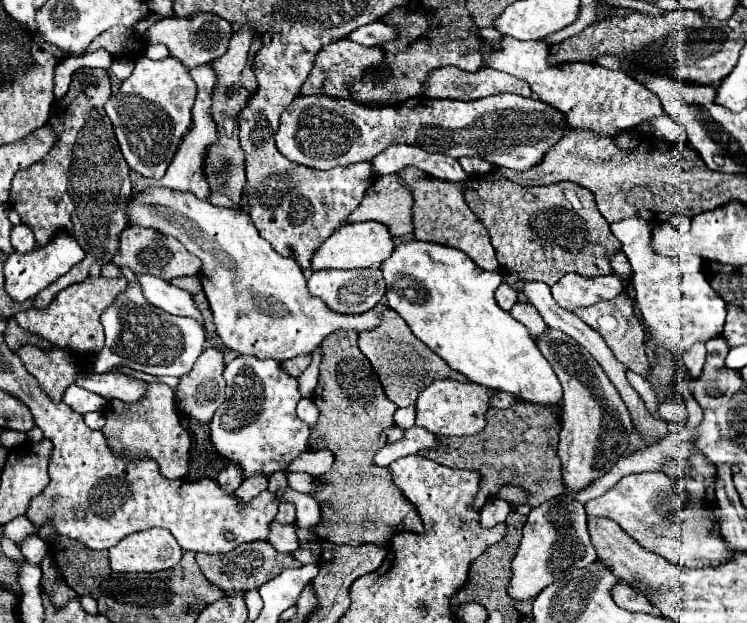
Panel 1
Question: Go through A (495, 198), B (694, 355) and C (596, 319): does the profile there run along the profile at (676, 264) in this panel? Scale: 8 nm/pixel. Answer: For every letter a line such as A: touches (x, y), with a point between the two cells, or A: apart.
A: touches (615, 236)
B: touches (689, 348)
C: touches (635, 308)

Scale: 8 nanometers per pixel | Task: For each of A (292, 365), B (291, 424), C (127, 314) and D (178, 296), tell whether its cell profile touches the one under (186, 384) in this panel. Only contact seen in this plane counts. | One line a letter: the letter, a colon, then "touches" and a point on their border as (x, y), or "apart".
A: apart
B: touches (224, 393)
C: touches (194, 363)
D: apart

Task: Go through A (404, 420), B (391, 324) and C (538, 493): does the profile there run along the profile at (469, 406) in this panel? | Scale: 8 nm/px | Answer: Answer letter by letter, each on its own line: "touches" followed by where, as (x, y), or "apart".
A: touches (414, 415)
B: touches (438, 379)
C: touches (469, 435)

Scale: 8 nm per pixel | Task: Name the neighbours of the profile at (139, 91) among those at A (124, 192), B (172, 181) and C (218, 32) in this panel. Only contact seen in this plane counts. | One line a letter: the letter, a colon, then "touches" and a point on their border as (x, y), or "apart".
A: touches (114, 132)
B: touches (185, 134)
C: touches (179, 61)

